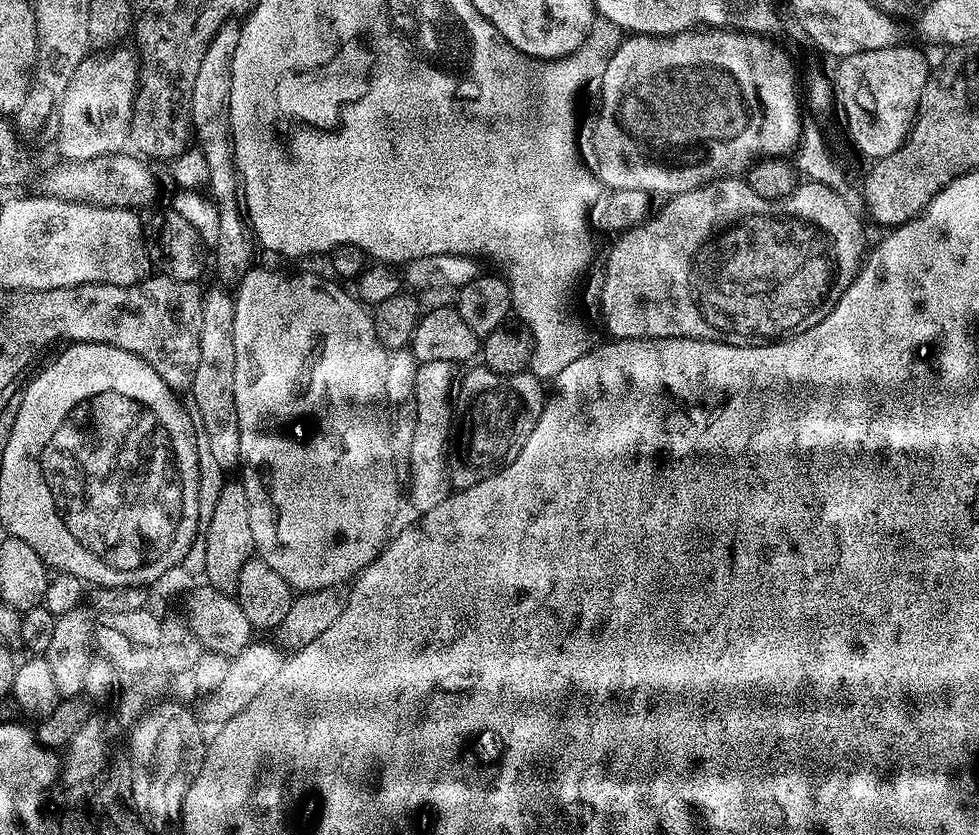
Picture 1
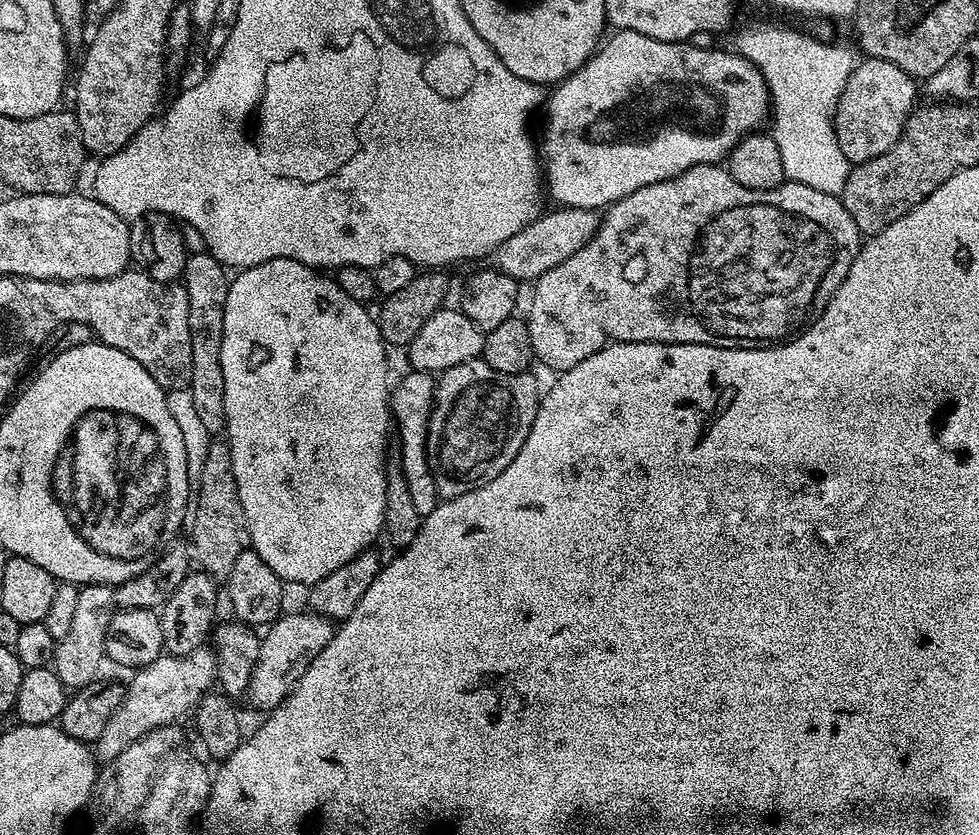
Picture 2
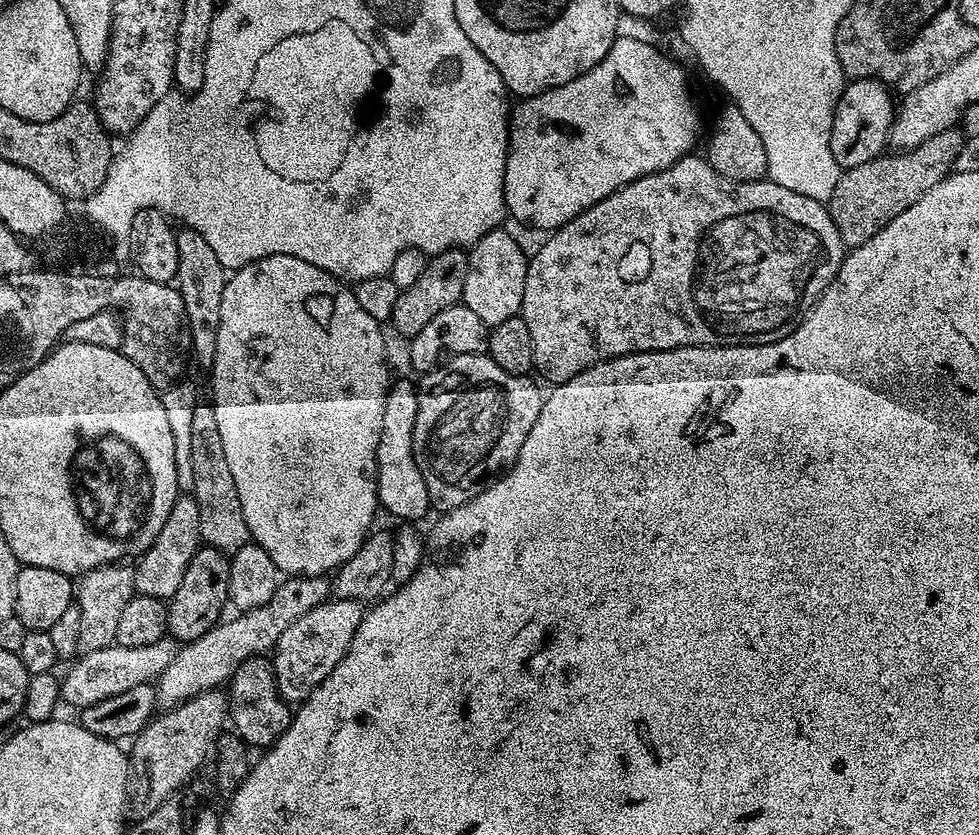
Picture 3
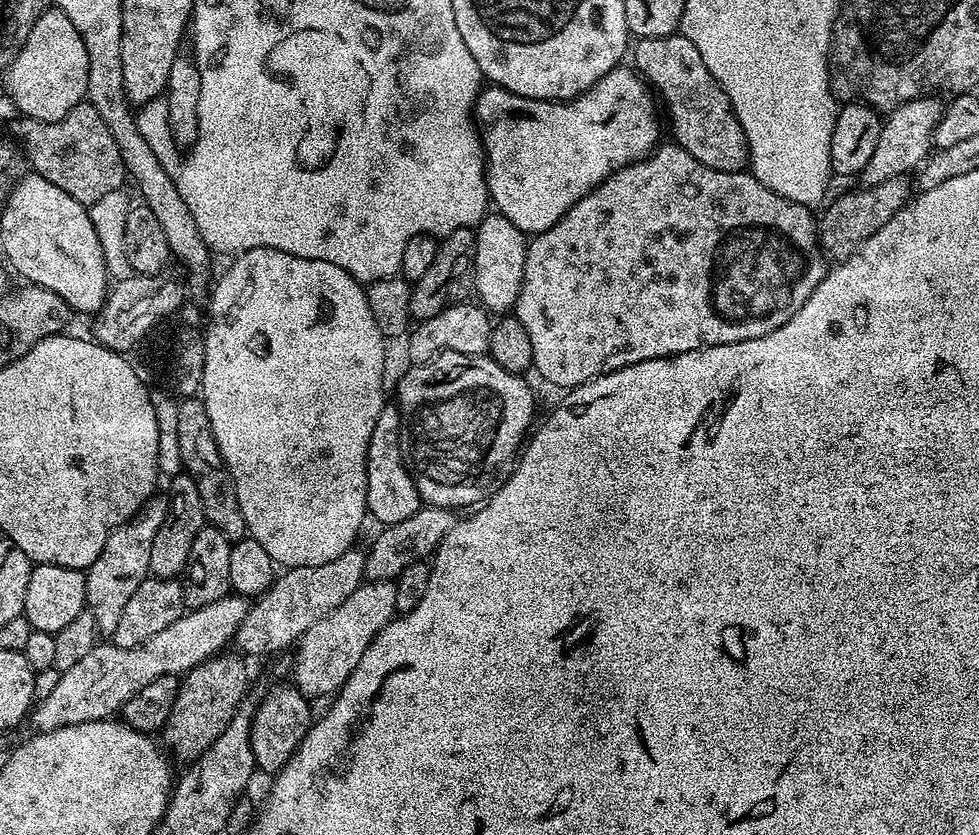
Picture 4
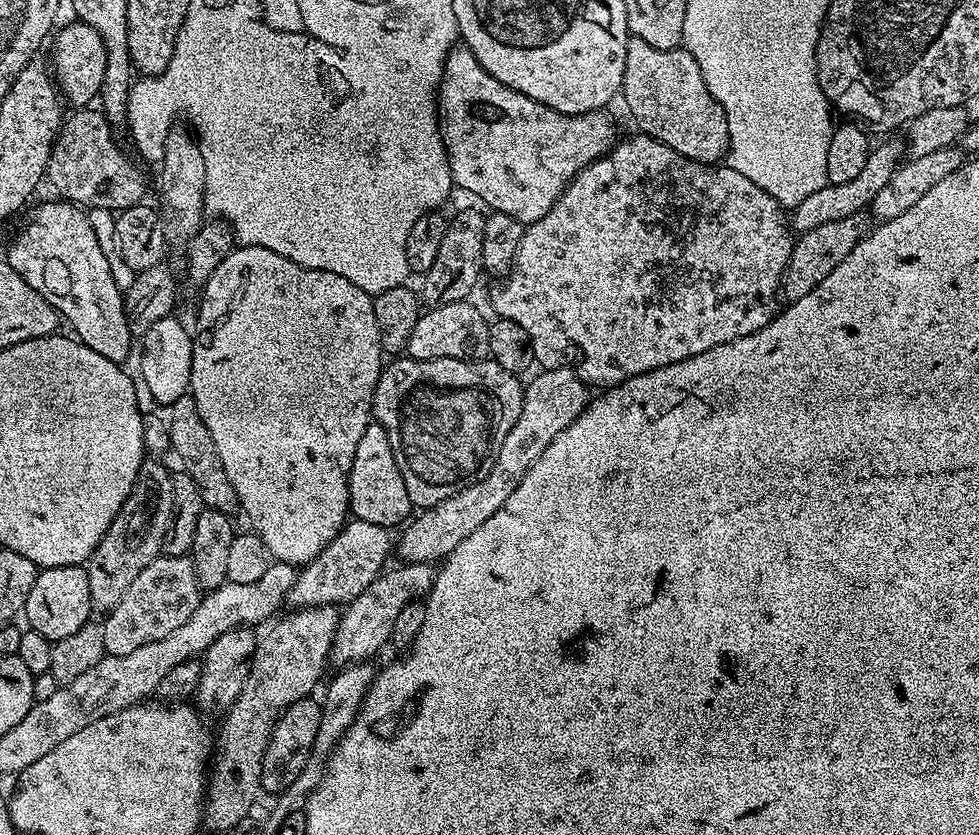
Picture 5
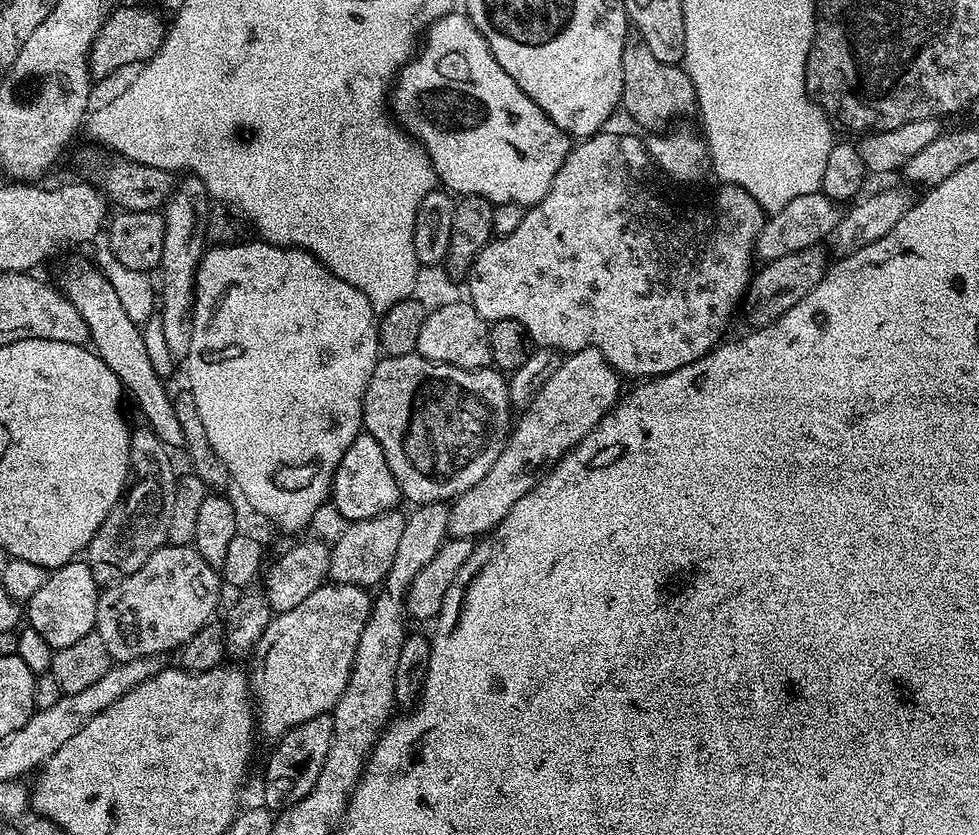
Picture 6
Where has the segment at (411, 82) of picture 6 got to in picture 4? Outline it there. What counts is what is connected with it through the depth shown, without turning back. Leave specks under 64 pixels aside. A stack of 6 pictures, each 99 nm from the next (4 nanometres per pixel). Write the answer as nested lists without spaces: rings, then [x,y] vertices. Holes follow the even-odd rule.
[[[624,67],[610,70],[610,74],[573,100],[531,100],[495,86],[485,87],[476,97],[474,119],[484,150],[482,175],[488,181],[488,195],[495,211],[510,218],[518,230],[526,234],[550,230],[610,173],[652,155],[658,144],[658,104],[648,81],[631,67]]]

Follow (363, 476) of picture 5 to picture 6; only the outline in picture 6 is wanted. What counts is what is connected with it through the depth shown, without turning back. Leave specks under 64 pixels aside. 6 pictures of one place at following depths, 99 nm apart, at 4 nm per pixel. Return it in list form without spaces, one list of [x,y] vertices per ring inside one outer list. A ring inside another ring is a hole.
[[[361,431],[360,435],[350,442],[350,450],[342,454],[342,462],[338,462],[338,470],[332,479],[330,504],[336,507],[338,515],[344,522],[369,520],[381,516],[384,512],[393,511],[396,503],[401,503],[400,487],[390,474],[390,466],[386,462],[386,454],[382,454],[382,446],[378,446],[378,438],[369,432]]]

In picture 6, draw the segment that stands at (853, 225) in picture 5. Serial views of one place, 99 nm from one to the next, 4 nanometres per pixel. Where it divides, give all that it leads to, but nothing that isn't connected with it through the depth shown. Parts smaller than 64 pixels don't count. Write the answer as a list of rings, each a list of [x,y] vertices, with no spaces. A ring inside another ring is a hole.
[[[817,246],[798,250],[794,254],[786,254],[777,260],[767,261],[763,265],[764,269],[761,272],[759,269],[753,275],[752,282],[748,285],[747,293],[742,301],[742,312],[748,315],[752,326],[772,324],[778,318],[782,318],[786,310],[798,306],[798,302],[802,302],[802,298],[806,298],[806,294],[810,294],[810,290],[814,290],[818,282],[822,282],[825,272],[830,267],[829,253],[827,251],[824,253],[824,250],[823,247]]]

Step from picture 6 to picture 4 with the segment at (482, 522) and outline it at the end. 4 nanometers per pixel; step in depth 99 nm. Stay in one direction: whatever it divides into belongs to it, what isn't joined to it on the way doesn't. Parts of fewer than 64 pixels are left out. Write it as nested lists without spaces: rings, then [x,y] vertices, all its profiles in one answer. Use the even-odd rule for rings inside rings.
[[[422,506],[403,522],[383,525],[372,544],[372,549],[367,549],[364,557],[364,580],[395,581],[406,565],[415,564],[421,558],[431,557],[457,519],[457,513],[453,509]]]

